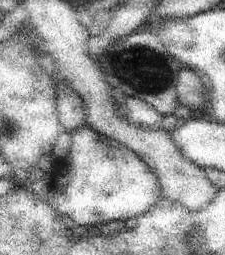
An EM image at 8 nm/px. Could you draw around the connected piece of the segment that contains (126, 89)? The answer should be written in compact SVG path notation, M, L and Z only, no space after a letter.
M156 31L132 32L129 38L117 40L115 46L113 46L113 50L111 50L109 54L105 54L99 64L103 67L105 78L108 80L112 90L117 88L123 97L130 96L140 98L165 116L175 112L178 103L178 94L176 91L177 77L179 71L186 67L183 66L183 62L177 57L172 57L172 54L169 54L169 51L166 49L166 46Z

